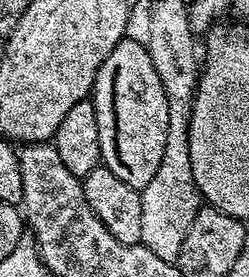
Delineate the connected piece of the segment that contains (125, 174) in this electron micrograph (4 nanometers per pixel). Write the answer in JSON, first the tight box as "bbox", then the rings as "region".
{"bbox":[91,38,167,190],"region":[[[126,38],[103,58],[103,66],[95,74],[91,99],[95,106],[95,122],[99,122],[99,146],[101,147],[101,164],[116,174],[127,186],[138,190],[147,186],[163,162],[163,146],[167,146],[167,94],[163,94],[163,82],[159,80],[158,71],[151,62],[146,45],[139,39]]]}

